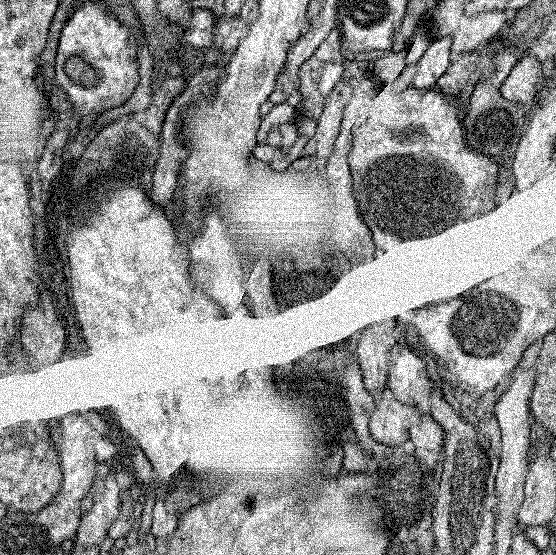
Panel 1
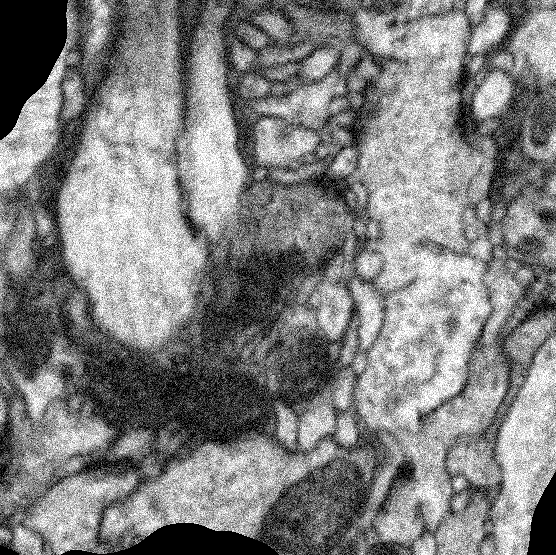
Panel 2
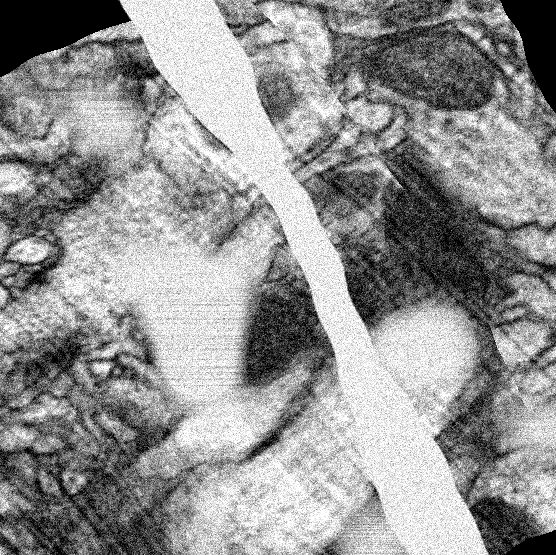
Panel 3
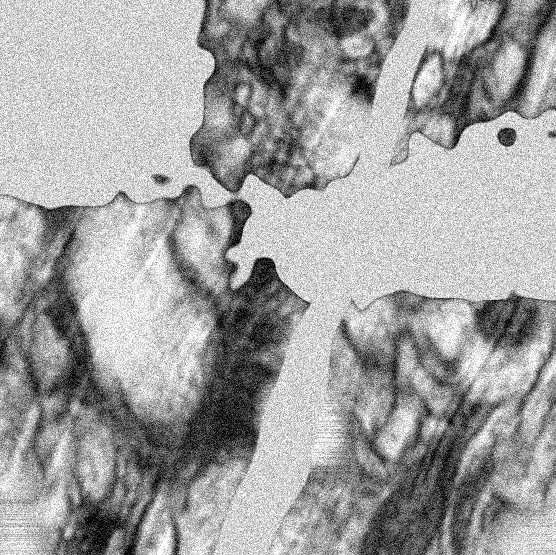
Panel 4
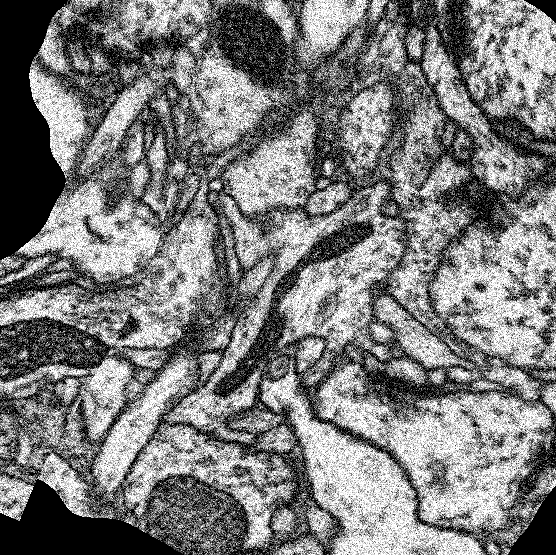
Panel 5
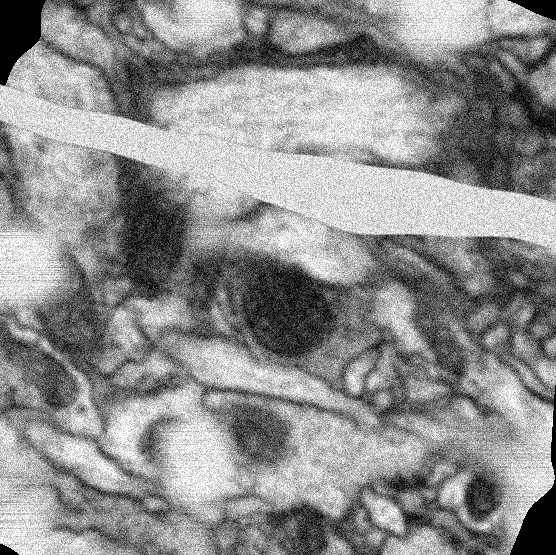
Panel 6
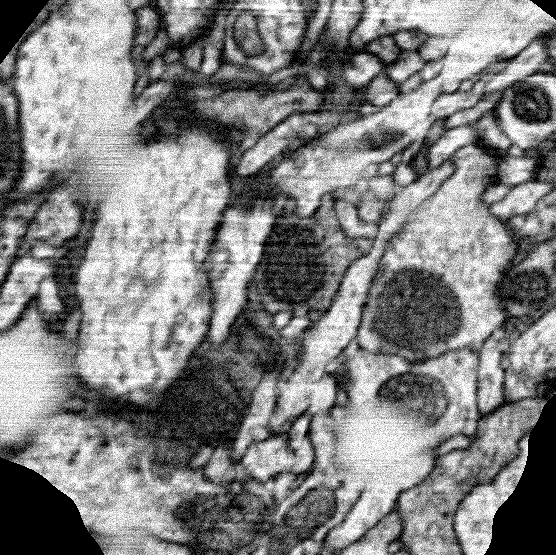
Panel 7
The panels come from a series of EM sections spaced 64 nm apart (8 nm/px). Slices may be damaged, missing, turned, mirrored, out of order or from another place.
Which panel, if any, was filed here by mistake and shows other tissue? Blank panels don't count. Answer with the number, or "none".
5

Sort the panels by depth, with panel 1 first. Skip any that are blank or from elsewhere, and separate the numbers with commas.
1, 7, 6, 4, 3, 2

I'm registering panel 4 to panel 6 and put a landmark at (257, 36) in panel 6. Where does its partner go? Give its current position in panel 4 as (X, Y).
(69, 394)

